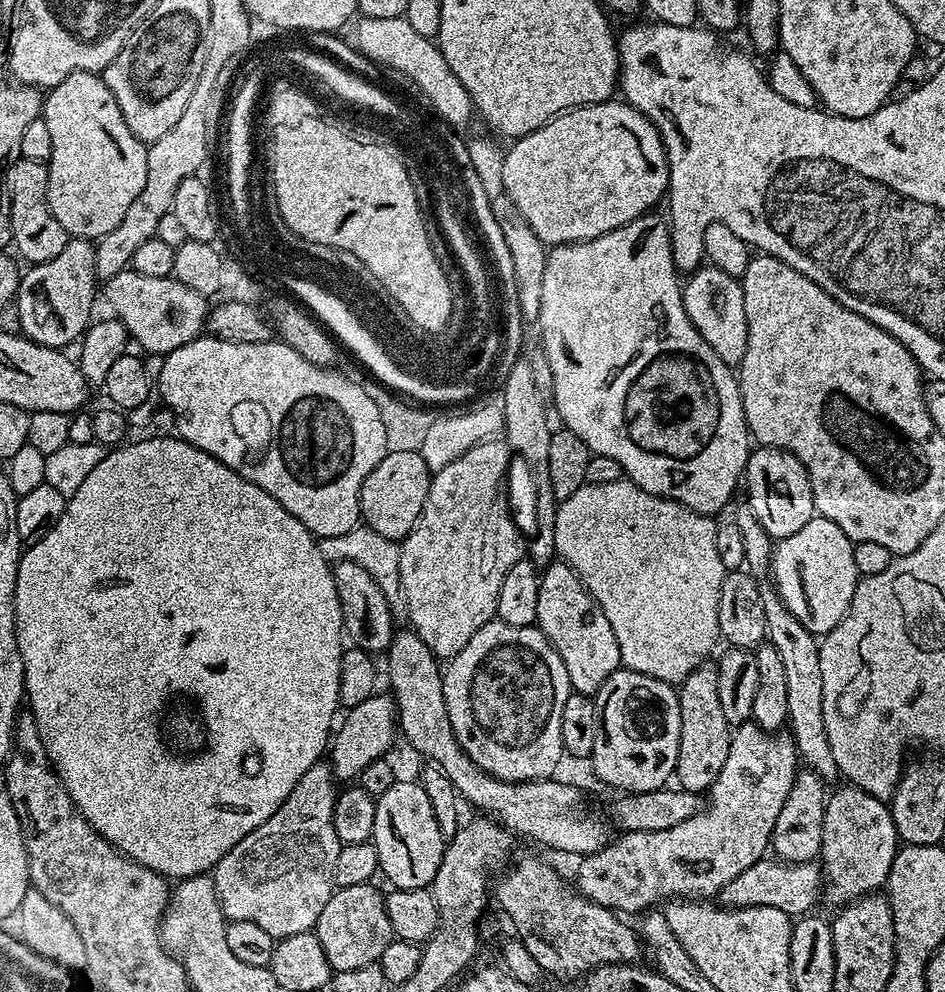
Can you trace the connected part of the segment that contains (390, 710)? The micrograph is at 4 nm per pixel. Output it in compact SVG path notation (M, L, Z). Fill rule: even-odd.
M388 694L366 698L366 702L347 709L343 716L330 740L330 767L337 781L352 782L360 777L366 766L370 766L370 762L385 759L389 755L392 739L397 739L398 736L398 717L395 703Z

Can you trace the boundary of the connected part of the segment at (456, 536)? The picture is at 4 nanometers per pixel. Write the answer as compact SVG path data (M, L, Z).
M491 438L466 450L466 454L454 458L454 462L442 466L442 470L438 470L432 476L430 490L426 494L426 502L422 506L422 514L418 514L418 522L414 522L414 530L410 530L410 534L399 545L400 591L402 599L404 598L404 604L408 607L408 620L412 623L409 624L411 631L415 632L418 638L422 638L422 642L426 642L428 649L444 662L451 660L454 654L458 654L458 650L462 650L462 646L466 646L466 642L470 642L470 638L478 630L482 630L482 626L497 619L496 607L500 604L500 591L503 588L505 591L512 575L513 566L522 559L526 552L525 541L523 539L520 541L520 532L516 529L511 514L508 513L508 496L504 493L504 483L508 480L508 456L510 457L510 449L507 443L500 438Z

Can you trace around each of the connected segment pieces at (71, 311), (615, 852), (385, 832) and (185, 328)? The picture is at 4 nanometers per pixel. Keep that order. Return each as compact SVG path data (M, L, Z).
M70 238L66 246L62 246L59 254L54 254L41 264L33 264L20 277L20 284L17 286L16 297L14 299L14 309L16 316L20 319L19 331L36 344L41 344L47 348L67 349L67 344L75 345L93 323L92 303L98 300L98 277L95 266L96 245L90 240L77 240Z
M754 722L735 725L731 729L726 762L717 780L707 790L706 803L700 811L686 818L686 822L670 826L670 830L625 832L619 837L621 840L613 839L597 852L583 857L577 863L579 866L574 879L577 891L598 906L610 908L617 914L643 914L655 909L659 900L671 902L677 898L715 897L726 882L738 878L742 870L750 870L754 862L765 859L772 842L774 822L778 822L778 814L794 786L797 771L797 751L790 735L763 732Z
M397 779L386 794L376 797L374 810L374 830L370 841L378 850L378 862L382 876L397 888L428 888L446 847L446 838L438 830L438 818L430 807L426 790L415 779Z
M125 270L114 274L103 285L102 296L108 299L116 319L124 324L129 337L136 340L148 352L167 354L178 350L178 346L186 346L205 331L210 304L190 286L180 280L166 278L146 278L146 274L138 274Z

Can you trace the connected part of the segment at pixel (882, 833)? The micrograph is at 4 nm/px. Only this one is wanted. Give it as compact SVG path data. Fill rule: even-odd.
M843 786L827 797L822 822L822 846L818 857L826 896L843 906L869 894L876 894L888 883L890 866L898 851L898 837L892 809L866 790Z

